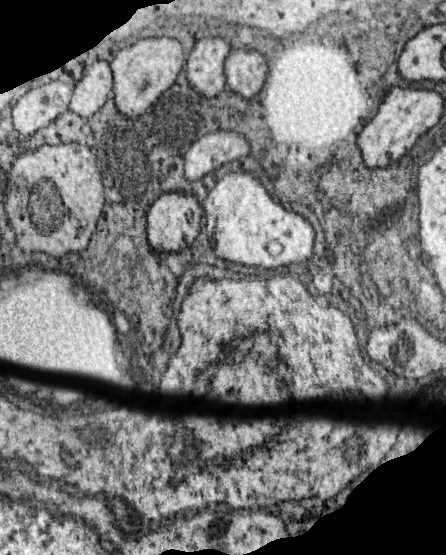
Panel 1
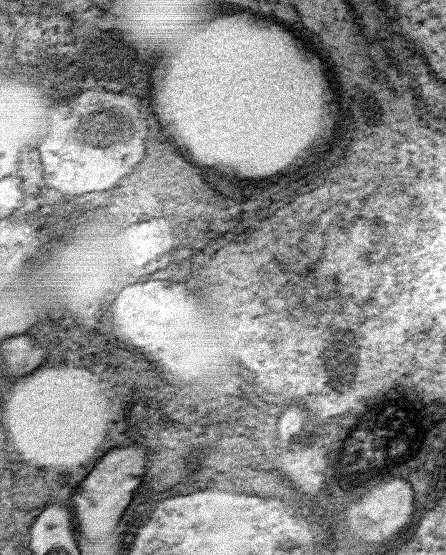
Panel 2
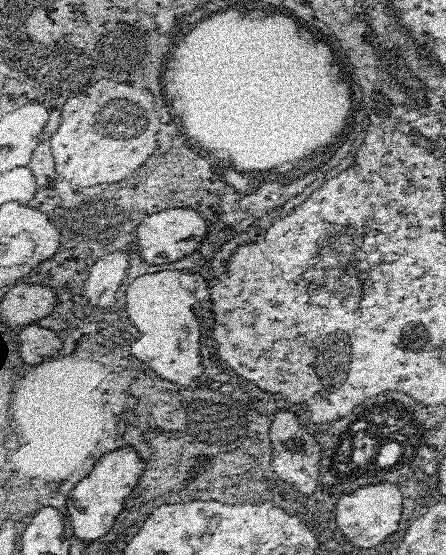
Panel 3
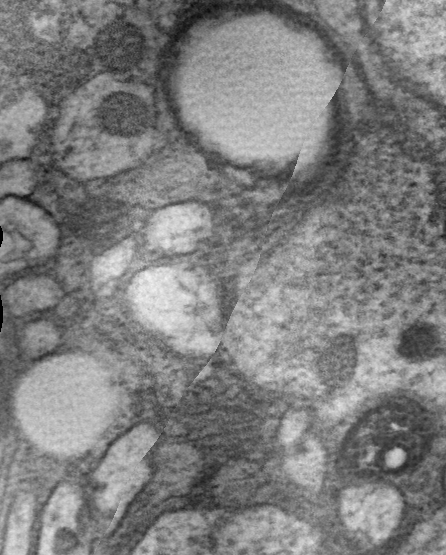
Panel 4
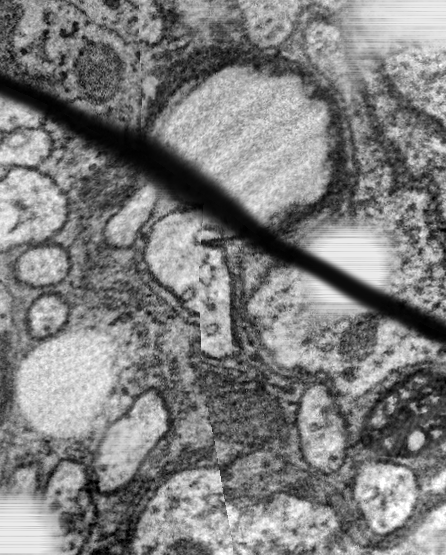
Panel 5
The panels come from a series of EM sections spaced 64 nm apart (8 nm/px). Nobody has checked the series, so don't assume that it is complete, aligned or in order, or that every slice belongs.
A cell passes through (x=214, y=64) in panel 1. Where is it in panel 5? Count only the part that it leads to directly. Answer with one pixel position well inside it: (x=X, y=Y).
(x=47, y=265)

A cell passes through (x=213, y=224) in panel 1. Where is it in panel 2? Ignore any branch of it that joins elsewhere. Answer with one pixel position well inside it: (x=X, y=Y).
(x=151, y=317)

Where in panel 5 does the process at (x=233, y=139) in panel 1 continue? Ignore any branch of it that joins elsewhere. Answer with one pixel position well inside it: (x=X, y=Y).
(x=123, y=227)

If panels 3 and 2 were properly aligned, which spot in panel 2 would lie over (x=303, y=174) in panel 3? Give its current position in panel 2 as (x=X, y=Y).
(x=293, y=182)

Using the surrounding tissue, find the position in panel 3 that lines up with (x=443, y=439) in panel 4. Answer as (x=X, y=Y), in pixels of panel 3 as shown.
(x=439, y=434)

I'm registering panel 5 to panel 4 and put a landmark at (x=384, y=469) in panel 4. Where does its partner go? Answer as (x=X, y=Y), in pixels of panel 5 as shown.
(x=401, y=453)

